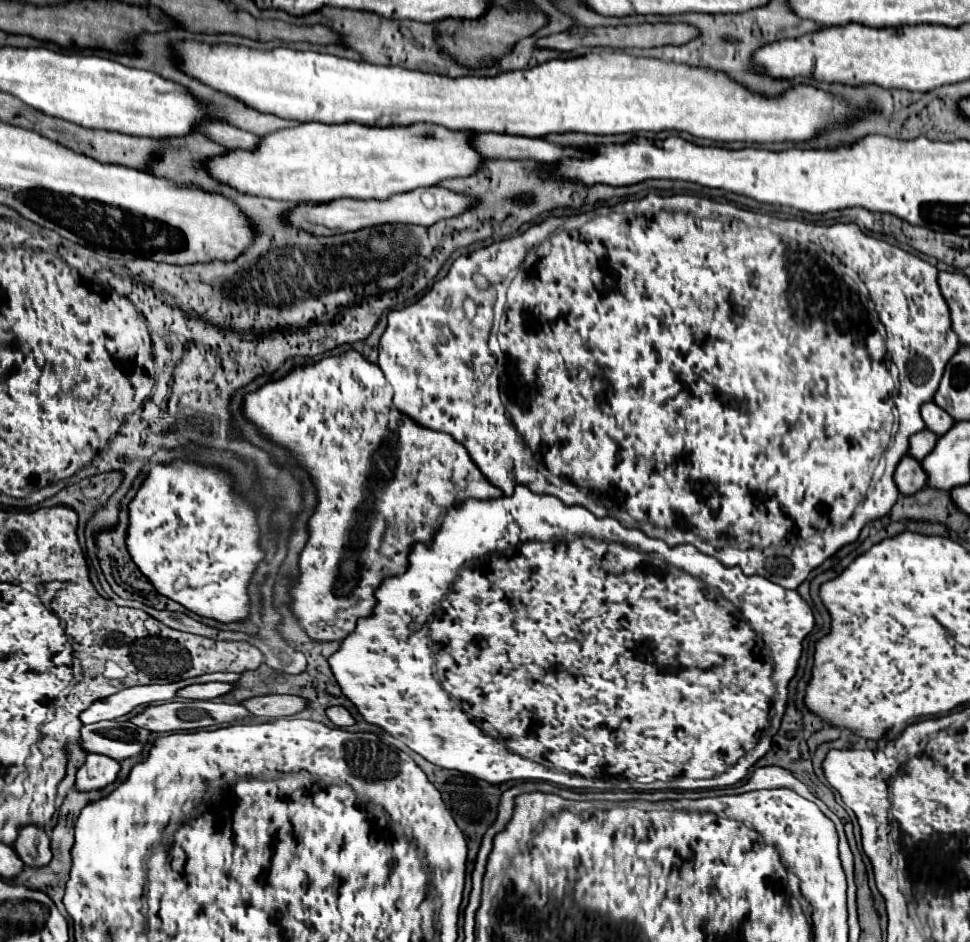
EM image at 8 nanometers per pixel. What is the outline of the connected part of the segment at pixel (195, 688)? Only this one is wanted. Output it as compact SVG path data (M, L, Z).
M204 683L204 685L188 685L182 687L176 695L184 699L214 699L232 689L230 683Z

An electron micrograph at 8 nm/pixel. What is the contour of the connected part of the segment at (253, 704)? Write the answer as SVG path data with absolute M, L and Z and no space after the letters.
M264 695L264 697L250 697L244 699L242 705L252 713L260 717L288 717L306 707L306 701L296 695Z

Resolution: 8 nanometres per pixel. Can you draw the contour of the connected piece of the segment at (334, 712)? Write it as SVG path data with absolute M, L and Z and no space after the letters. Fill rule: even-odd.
M328 707L328 709L326 709L326 715L328 715L328 719L330 719L336 727L354 725L352 715L350 715L348 709L344 709L344 707Z

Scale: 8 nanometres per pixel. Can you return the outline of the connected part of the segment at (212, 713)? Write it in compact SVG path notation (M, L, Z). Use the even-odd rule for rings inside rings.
M174 701L174 703L162 703L162 705L150 705L146 707L142 713L132 717L132 723L142 727L142 729L150 729L154 733L166 733L166 731L192 731L192 729L204 729L204 727L212 727L212 725L230 725L236 719L244 719L250 717L250 713L240 705L240 703L214 703L214 701Z

